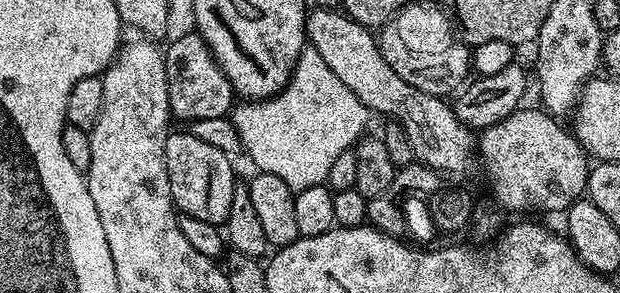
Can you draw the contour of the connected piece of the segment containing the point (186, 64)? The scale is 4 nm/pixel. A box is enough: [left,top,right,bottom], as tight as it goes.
[163,31,235,123]

